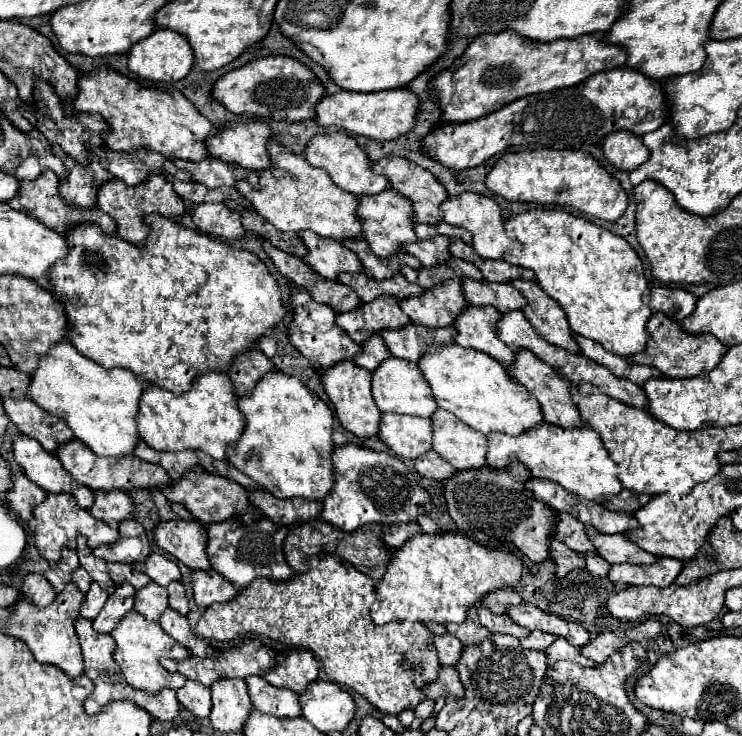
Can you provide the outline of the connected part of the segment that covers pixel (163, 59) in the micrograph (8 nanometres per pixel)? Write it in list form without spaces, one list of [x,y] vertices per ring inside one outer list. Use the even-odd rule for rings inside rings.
[[[158,28],[152,36],[140,40],[128,52],[130,70],[140,78],[146,78],[152,82],[170,82],[170,84],[178,82],[188,76],[192,62],[194,62],[194,52],[188,40],[182,34],[176,34],[174,30],[164,30],[164,28]]]

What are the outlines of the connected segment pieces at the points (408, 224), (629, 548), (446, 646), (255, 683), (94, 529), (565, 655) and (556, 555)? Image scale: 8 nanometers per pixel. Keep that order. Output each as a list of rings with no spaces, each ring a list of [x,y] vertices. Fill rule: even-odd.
[[[386,188],[380,194],[372,196],[360,196],[356,214],[362,222],[364,240],[368,242],[372,252],[380,258],[388,258],[388,254],[400,248],[400,244],[416,240],[416,234],[412,232],[412,208],[408,200],[404,200],[404,196],[400,196],[394,188]]]
[[[586,526],[586,534],[592,540],[596,554],[610,564],[630,562],[630,564],[646,566],[656,562],[656,556],[644,552],[636,544],[630,544],[630,540],[624,534],[600,534],[592,526]]]
[[[442,634],[442,636],[436,636],[434,638],[434,646],[438,650],[438,658],[440,658],[440,664],[450,664],[454,666],[460,658],[460,652],[462,652],[462,644],[460,640],[456,640],[456,636],[452,634]]]
[[[248,676],[246,684],[256,710],[280,718],[292,718],[302,714],[296,692],[286,688],[274,688],[262,676]]]
[[[60,492],[60,494],[48,494],[44,498],[42,504],[32,508],[32,516],[34,516],[34,532],[36,532],[36,548],[38,552],[48,560],[48,562],[56,562],[60,560],[60,550],[62,546],[70,546],[76,548],[76,536],[82,534],[88,538],[88,546],[96,548],[100,544],[110,544],[118,540],[118,530],[110,528],[108,524],[104,524],[102,520],[92,518],[92,514],[80,506],[76,506],[76,500],[72,500],[72,496]]]
[[[556,638],[548,648],[546,648],[546,656],[548,656],[548,666],[554,666],[558,660],[570,660],[570,662],[576,662],[580,666],[594,666],[592,660],[584,658],[580,654],[578,648],[574,648],[566,638]]]
[[[556,538],[550,540],[550,558],[556,564],[556,576],[566,576],[574,568],[584,568],[584,556],[572,552],[570,548],[566,548],[566,544],[560,544]]]

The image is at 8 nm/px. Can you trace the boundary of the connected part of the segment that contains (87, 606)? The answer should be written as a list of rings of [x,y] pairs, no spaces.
[[[92,582],[90,590],[84,594],[84,602],[82,602],[84,606],[80,606],[80,616],[92,620],[94,616],[98,616],[98,610],[104,608],[106,600],[108,600],[108,594],[96,582]]]

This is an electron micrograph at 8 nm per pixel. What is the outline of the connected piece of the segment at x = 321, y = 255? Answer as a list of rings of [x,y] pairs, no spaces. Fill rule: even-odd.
[[[302,230],[300,238],[308,248],[304,262],[312,266],[320,276],[336,280],[340,272],[360,272],[360,260],[356,260],[354,252],[344,248],[340,242],[316,236],[308,230]]]

